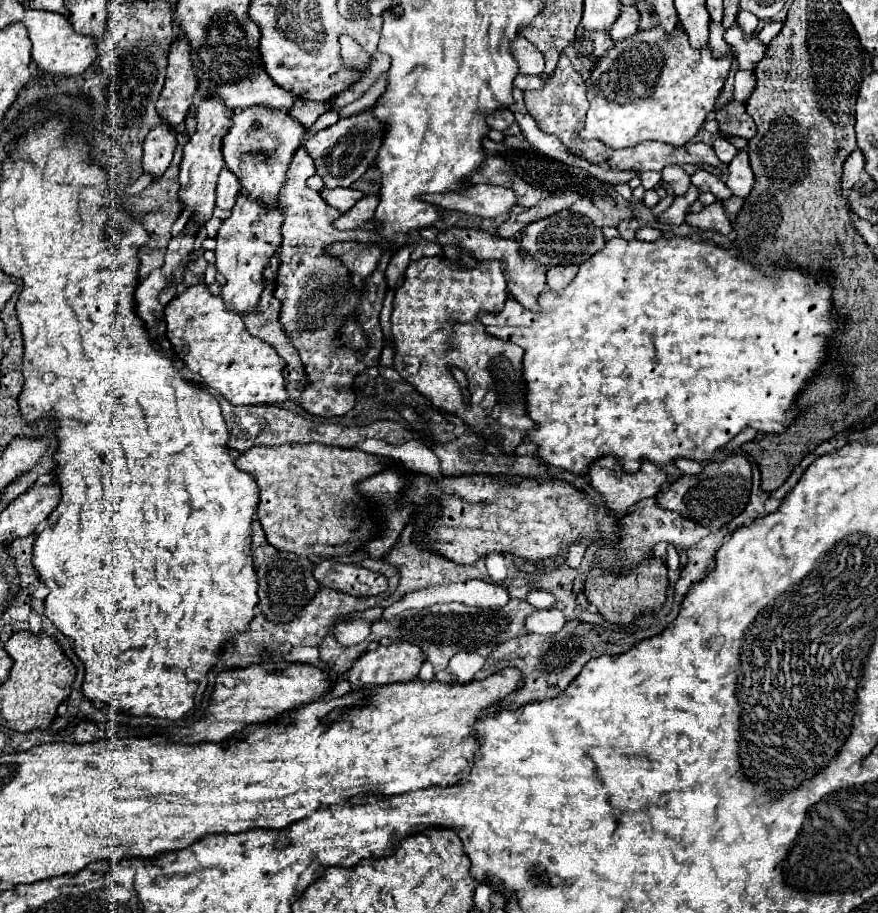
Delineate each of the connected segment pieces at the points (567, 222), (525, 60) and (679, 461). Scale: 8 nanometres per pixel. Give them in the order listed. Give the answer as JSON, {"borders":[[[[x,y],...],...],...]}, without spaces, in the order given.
{"borders":[[[[562,210],[558,214],[528,224],[526,230],[520,232],[518,242],[522,246],[522,254],[534,256],[542,266],[582,264],[606,244],[606,240],[602,238],[602,230],[596,228],[586,216],[572,210]]],[[[518,36],[510,42],[510,50],[518,62],[518,70],[522,74],[534,74],[534,76],[540,76],[544,74],[544,58],[542,58],[542,52],[532,46],[532,42],[528,42],[526,38]]],[[[676,458],[674,464],[676,464],[676,468],[678,468],[680,472],[684,472],[684,474],[696,474],[696,472],[702,470],[700,462],[690,460],[690,458]]]]}

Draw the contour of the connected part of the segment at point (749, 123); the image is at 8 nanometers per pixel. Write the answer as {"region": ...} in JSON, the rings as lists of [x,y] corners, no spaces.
{"region":[[[728,102],[724,108],[716,110],[716,120],[720,124],[722,134],[730,136],[740,136],[750,140],[756,134],[756,124],[750,114],[746,114],[744,104],[738,102]]]}

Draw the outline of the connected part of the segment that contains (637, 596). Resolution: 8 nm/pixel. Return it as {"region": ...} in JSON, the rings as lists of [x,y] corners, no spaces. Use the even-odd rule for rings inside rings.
{"region":[[[650,556],[642,560],[638,568],[632,568],[618,576],[606,568],[592,566],[586,578],[584,592],[588,596],[588,602],[594,604],[606,620],[614,624],[628,624],[648,610],[658,610],[664,604],[666,588],[668,588],[668,568],[662,558]]]}

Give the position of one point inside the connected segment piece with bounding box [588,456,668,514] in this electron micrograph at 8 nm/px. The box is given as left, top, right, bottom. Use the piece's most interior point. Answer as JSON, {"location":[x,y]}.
{"location":[621,490]}

